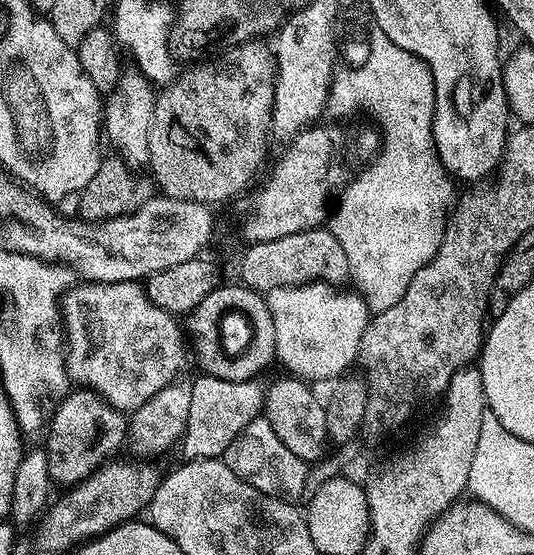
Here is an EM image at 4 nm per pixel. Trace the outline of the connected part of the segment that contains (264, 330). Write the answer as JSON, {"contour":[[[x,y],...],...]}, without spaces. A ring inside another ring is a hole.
{"contour":[[[243,283],[237,285],[215,285],[211,292],[200,300],[199,306],[192,309],[185,319],[185,333],[190,348],[195,351],[195,359],[204,376],[224,379],[227,382],[254,380],[271,363],[276,362],[275,322],[264,294],[247,288]],[[229,312],[241,312],[252,323],[253,335],[249,347],[239,356],[227,356],[220,343],[220,321]]]}

